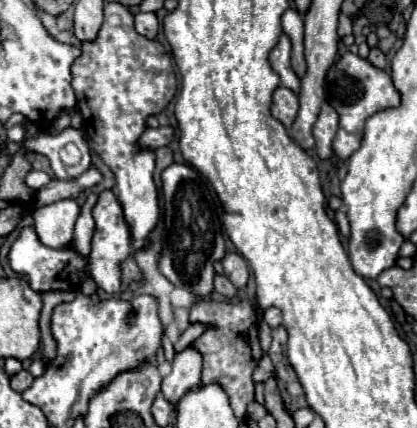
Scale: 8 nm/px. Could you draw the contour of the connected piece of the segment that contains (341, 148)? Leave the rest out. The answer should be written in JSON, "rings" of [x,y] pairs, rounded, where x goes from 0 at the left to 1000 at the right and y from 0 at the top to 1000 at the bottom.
{"rings":[[[849,124],[820,129],[815,143],[791,157],[782,180],[782,227],[815,269],[815,301],[806,311],[806,329],[796,334],[796,357],[811,376],[830,376],[863,343],[873,283],[887,269],[959,245],[959,217],[950,213],[940,180],[921,161],[902,161],[892,147]]]}

